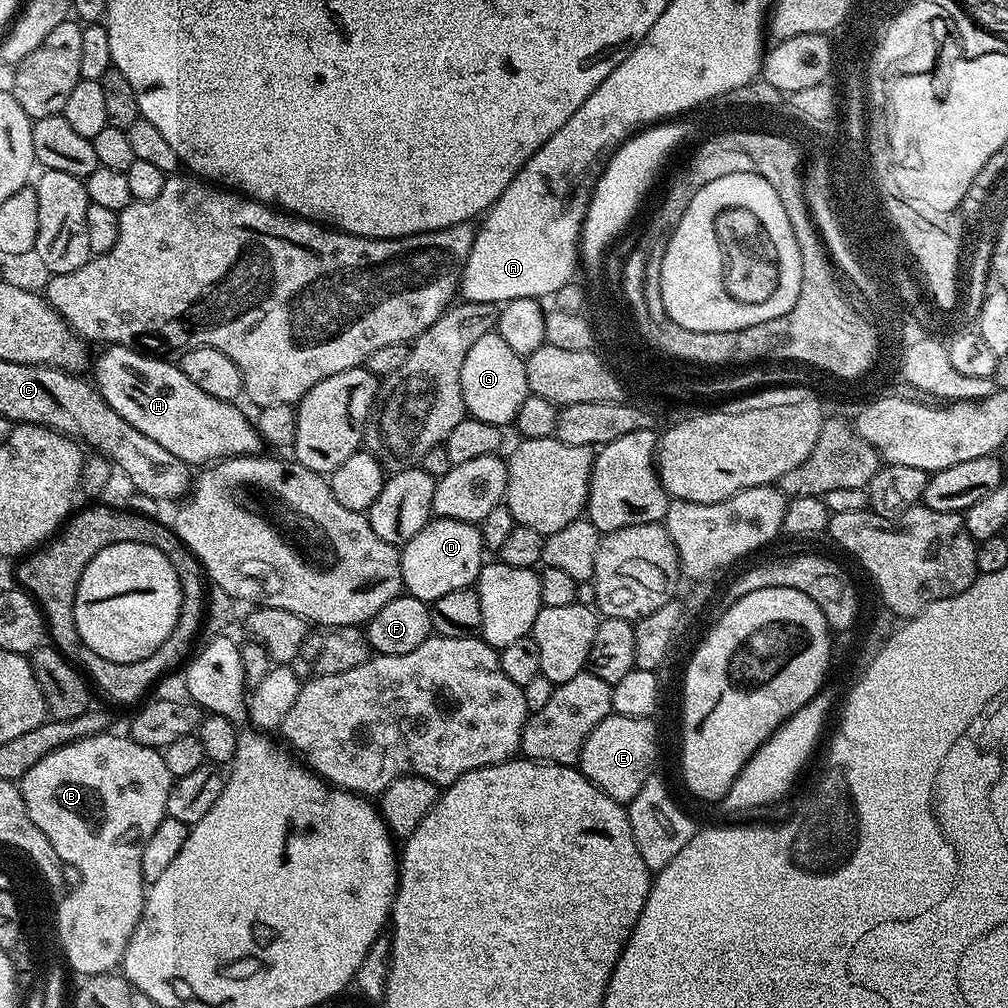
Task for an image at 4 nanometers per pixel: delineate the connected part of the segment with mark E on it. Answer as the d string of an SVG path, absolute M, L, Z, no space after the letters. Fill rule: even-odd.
M615 714L598 722L582 746L578 761L580 773L595 788L627 806L655 769L652 767L656 764L656 728L652 723L649 718L626 718Z

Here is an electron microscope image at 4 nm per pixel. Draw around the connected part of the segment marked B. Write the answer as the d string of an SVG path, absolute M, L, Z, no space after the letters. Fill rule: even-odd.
M105 730L98 736L87 736L81 740L75 740L72 744L54 749L38 762L34 762L34 766L30 766L30 770L26 770L26 774L18 783L22 802L26 802L26 814L30 814L30 822L34 822L34 826L38 826L38 830L42 830L42 834L46 834L46 838L50 838L50 846L54 846L54 850L60 855L63 863L78 866L78 870L82 874L81 882L84 883L84 888L80 888L80 892L88 892L88 896L100 896L100 904L108 904L108 908L112 908L112 912L108 912L108 944L112 944L112 932L116 932L116 924L120 924L120 936L124 936L124 940L128 944L144 909L146 885L142 878L142 850L146 850L146 842L150 842L150 834L154 834L154 830L158 830L158 826L164 821L166 798L170 794L174 778L170 774L170 770L166 770L164 757L157 749L142 746L127 735L111 736L110 733L111 731Z

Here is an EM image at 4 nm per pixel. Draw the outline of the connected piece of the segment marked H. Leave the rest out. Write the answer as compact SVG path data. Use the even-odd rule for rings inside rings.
M108 344L105 349L96 360L94 379L100 397L131 428L158 442L162 450L170 450L189 466L207 466L229 456L250 456L261 451L260 434L250 416L239 412L235 403L214 398L194 386L179 363L123 344Z

